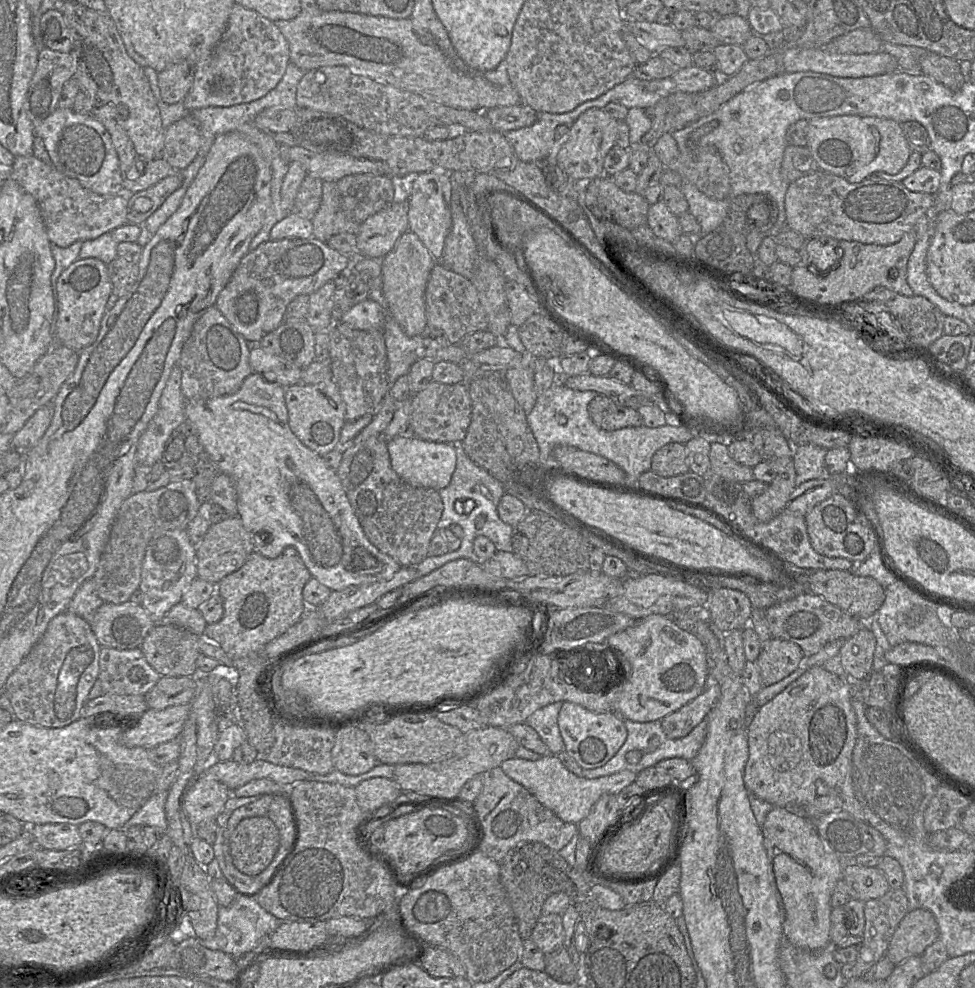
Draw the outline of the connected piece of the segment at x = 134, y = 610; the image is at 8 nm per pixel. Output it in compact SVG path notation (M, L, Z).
M127 601L122 604L103 603L88 621L101 648L128 650L140 648L144 638L156 625L142 604Z

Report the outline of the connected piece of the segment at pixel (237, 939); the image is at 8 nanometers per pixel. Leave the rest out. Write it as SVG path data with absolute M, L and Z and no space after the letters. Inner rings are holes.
M237 894L231 905L219 907L217 927L211 939L201 940L202 944L211 949L222 951L237 957L249 951L255 951L266 944L266 936L275 931L282 921L263 909L255 896Z

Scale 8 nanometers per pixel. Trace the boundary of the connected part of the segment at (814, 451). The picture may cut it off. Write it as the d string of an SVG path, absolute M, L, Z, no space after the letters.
M795 445L793 462L796 487L813 479L830 477L825 468L827 449L816 445Z

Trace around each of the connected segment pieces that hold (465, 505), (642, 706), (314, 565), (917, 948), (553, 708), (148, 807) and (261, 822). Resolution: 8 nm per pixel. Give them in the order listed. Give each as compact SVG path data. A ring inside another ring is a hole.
M458 446L456 466L450 483L440 490L439 495L443 502L443 512L437 524L437 529L448 528L451 524L457 524L463 529L461 544L456 551L448 551L440 556L427 556L416 566L419 577L424 576L445 563L456 559L473 559L473 541L477 536L485 536L490 539L497 551L513 552L512 534L513 526L503 522L498 516L497 506L501 497L506 493L501 482L494 478L487 470L474 463L466 453ZM485 516L485 523L481 528L476 528L476 519Z
M653 614L636 621L627 629L611 635L606 644L612 652L607 654L613 670L612 683L621 685L615 711L608 712L614 712L622 719L642 723L661 720L696 698L709 674L704 645L696 636L678 627L670 616ZM614 651L630 666L630 674L627 669L620 683L617 683L618 669Z
M252 372L245 378L242 385L235 393L209 399L187 401L185 405L186 420L191 422L195 427L199 441L205 450L208 460L216 467L218 472L230 477L236 489L237 516L240 517L243 527L253 535L254 550L264 557L273 559L280 556L286 547L293 546L296 548L311 576L316 578L331 591L340 591L352 585L365 585L390 580L401 566L395 559L379 550L369 541L353 511L337 472L330 468L319 454L306 447L291 431L288 422L288 411L285 404L284 391L285 388L278 383L270 382L266 380L262 374ZM375 560L377 560L380 565L377 570L371 568L372 561Z
M926 909L907 912L898 924L886 951L886 956L898 965L924 950L939 938L939 928L933 914Z
M554 702L536 710L524 722L539 734L552 754L565 751L557 722L563 702Z
M157 790L148 798L148 800L130 817L130 819L120 828L125 831L131 826L156 826L166 832L167 819L165 815L165 802L168 796L168 790Z
M253 816L241 820L229 839L234 865L249 876L258 875L268 867L279 845L279 831L268 816Z

